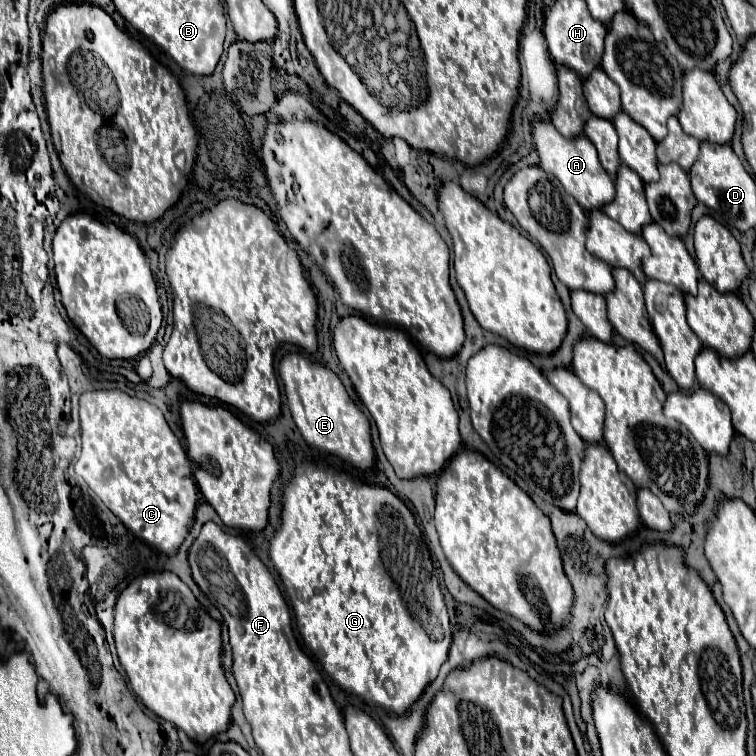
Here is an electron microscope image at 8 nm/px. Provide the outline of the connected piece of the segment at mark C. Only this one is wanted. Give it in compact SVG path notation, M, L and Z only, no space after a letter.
M85 391L79 401L81 455L73 467L97 497L137 537L165 555L175 555L193 521L197 485L191 463L163 413L123 391Z

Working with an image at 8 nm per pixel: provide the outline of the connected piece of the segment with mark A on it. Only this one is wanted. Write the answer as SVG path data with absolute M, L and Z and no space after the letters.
M537 119L533 123L533 141L535 141L535 149L539 153L541 169L555 175L559 179L559 183L563 185L563 189L581 205L583 211L603 209L603 205L613 201L613 197L615 197L613 179L607 175L607 171L603 171L603 167L597 159L595 145L585 135L581 135L579 139L573 139L573 141L563 139L563 135L559 135L559 131L555 131L555 127L551 123Z

